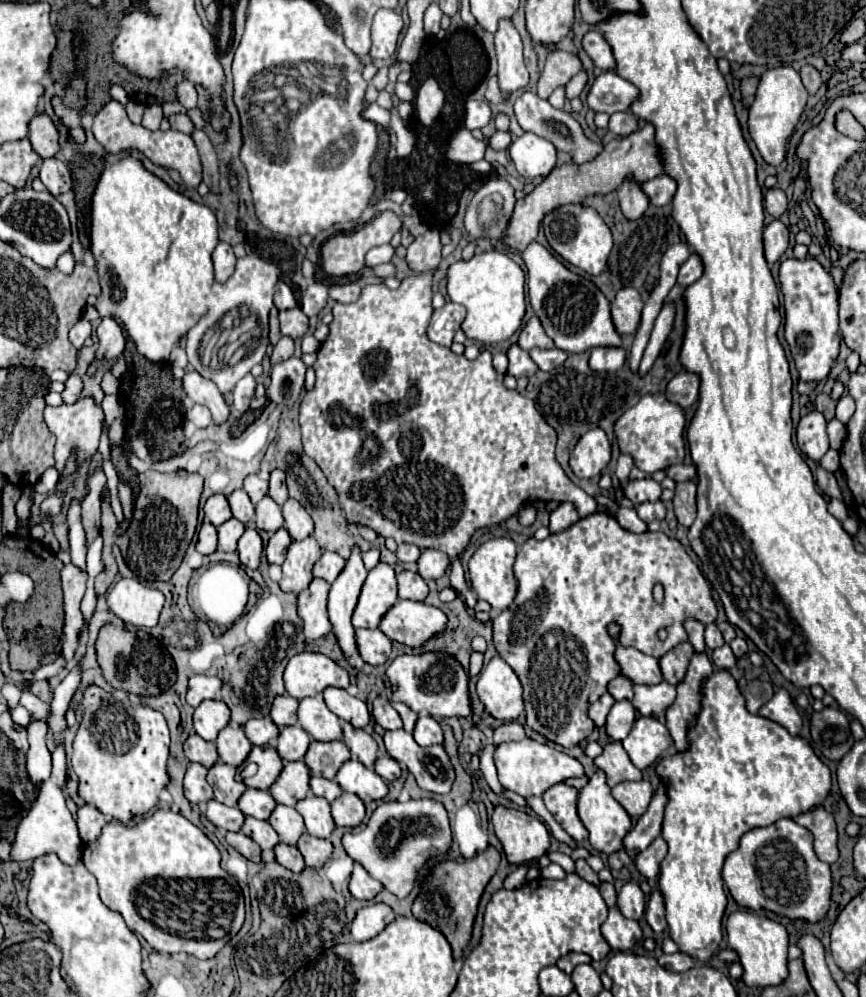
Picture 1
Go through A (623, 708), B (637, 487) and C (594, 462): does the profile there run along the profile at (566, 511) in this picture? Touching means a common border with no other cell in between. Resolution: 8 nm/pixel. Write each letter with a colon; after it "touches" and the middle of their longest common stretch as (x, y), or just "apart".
A: apart
B: apart
C: apart

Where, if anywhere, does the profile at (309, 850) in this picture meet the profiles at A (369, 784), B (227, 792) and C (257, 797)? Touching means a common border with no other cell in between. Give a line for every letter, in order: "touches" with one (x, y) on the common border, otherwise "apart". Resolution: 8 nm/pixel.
A: apart
B: apart
C: apart

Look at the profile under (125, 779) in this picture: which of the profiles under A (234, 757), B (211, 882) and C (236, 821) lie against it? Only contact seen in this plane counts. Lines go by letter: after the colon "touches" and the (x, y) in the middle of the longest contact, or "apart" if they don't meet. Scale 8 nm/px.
A: apart
B: touches (118, 820)
C: apart

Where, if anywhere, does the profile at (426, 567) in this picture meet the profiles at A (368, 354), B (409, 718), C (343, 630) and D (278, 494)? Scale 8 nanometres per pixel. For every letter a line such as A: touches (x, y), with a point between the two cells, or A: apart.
A: touches (437, 549)
B: apart
C: apart
D: apart

